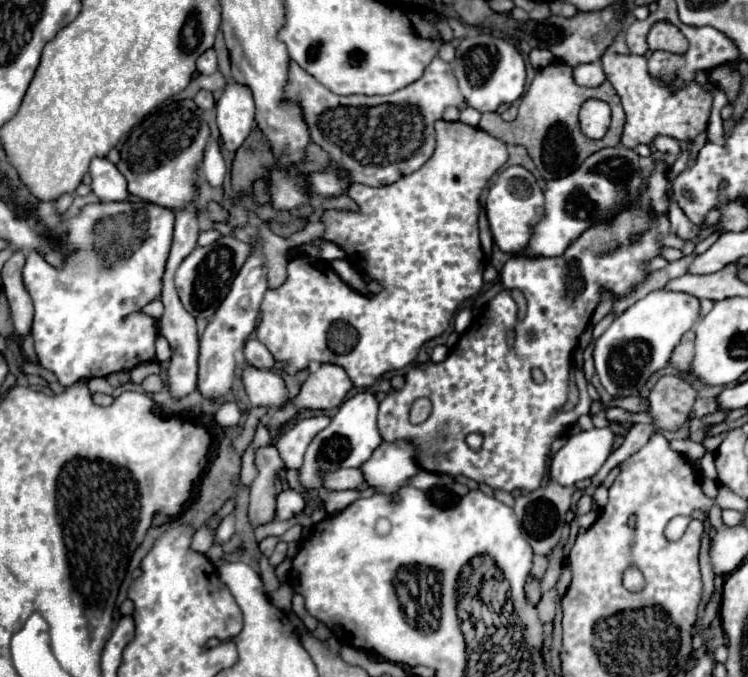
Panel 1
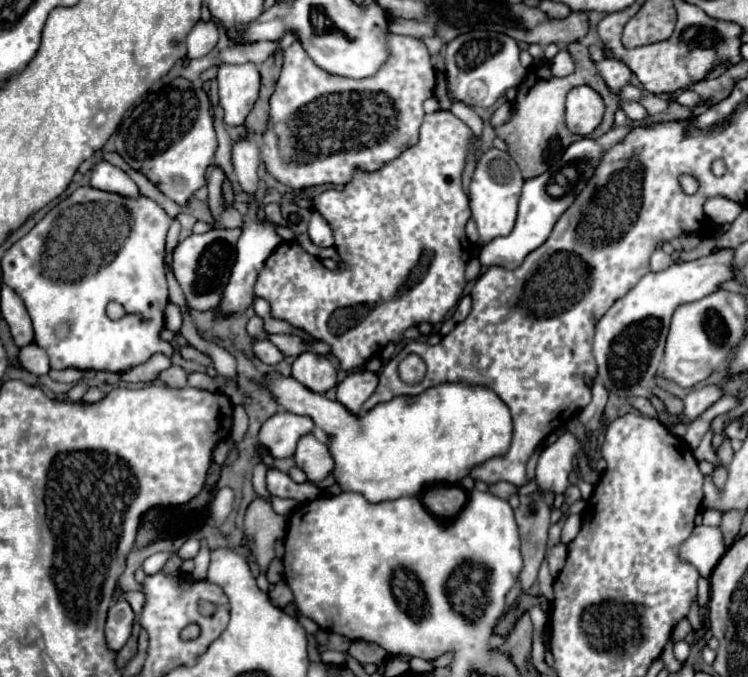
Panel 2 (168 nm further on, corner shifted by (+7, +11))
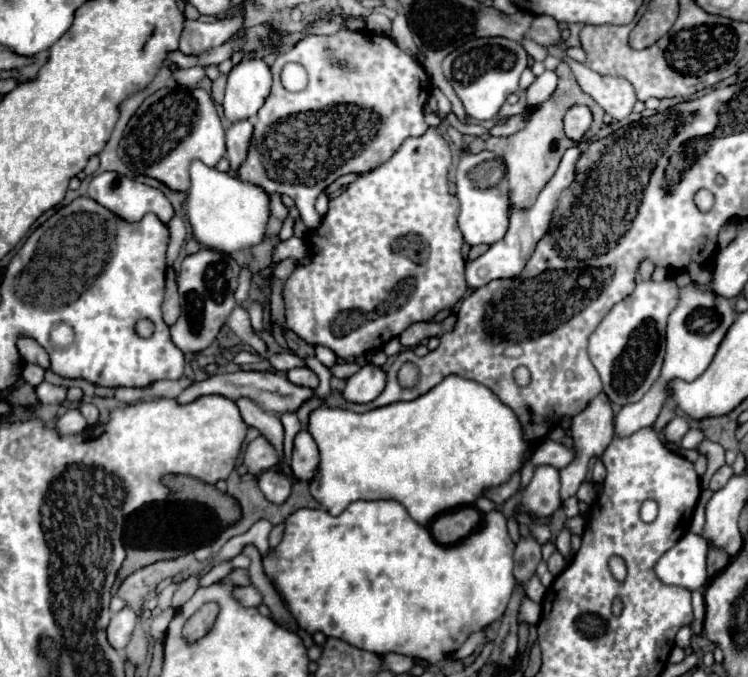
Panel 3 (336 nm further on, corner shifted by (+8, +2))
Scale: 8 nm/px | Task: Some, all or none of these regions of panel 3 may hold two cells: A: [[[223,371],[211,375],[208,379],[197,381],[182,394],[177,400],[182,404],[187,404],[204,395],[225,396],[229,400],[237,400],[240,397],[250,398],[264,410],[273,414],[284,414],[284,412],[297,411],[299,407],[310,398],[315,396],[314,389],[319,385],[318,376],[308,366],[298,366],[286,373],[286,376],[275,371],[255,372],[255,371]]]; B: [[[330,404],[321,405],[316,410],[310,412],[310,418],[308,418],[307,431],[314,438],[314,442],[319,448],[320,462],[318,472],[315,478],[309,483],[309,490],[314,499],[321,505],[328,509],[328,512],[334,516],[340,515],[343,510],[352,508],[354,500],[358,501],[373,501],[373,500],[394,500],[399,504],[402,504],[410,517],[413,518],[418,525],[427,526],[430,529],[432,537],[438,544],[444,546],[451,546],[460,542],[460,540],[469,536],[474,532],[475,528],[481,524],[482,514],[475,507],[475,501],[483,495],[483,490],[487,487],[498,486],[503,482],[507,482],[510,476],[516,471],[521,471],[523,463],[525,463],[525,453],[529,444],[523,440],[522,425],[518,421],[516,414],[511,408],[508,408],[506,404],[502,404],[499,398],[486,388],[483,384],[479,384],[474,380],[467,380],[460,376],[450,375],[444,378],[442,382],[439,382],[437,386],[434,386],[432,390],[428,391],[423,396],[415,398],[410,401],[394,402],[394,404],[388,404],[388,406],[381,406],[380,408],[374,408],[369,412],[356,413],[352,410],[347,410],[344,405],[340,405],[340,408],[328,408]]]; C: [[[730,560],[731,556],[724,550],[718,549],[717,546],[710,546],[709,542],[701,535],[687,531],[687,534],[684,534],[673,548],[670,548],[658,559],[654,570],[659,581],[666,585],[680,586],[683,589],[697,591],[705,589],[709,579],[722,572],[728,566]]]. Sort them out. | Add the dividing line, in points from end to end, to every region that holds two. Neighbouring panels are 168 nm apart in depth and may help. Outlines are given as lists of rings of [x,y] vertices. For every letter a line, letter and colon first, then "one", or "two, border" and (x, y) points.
A: two, border (286, 376), (293, 383), (309, 387), (313, 391)
B: two, border (473, 505), (460, 505), (444, 510), (437, 514), (428, 523), (428, 526)
C: two, border (710, 546), (706, 554), (706, 572), (709, 578)

